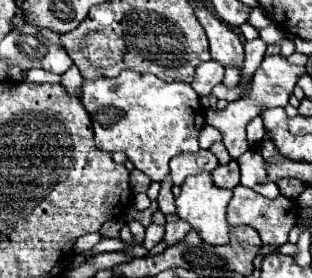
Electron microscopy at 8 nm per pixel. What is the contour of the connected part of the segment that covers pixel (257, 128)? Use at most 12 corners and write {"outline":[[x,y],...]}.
{"outline":[[262,116],[250,120],[248,142],[258,146],[266,134]]}

